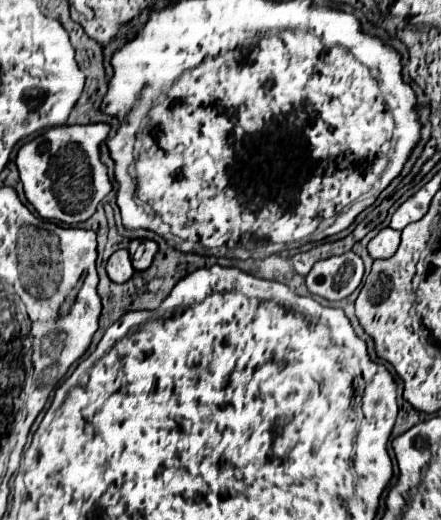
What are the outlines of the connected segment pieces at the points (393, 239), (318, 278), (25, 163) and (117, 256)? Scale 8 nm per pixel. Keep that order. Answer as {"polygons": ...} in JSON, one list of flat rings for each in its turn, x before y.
{"polygons":[[[387,227,383,231,379,231,379,235,375,239,371,239,369,243,369,255,373,261,377,259,389,259,391,255,395,255,397,247,399,247,399,241,401,241,401,233]],[[347,251,339,257,317,261,307,275,307,287,311,295,319,295,327,301,341,301,359,287,363,271,363,261,353,251]],[[61,125,43,131,17,151,15,165,23,181,25,197,35,207,39,217,77,225,87,221,99,201,111,191,107,169,99,159,99,143,107,139,109,125]],[[119,249,119,251,115,251,109,257,109,261,107,261,107,275,115,283,125,283,125,281,131,279,133,267,131,267,131,259,129,259,129,251,127,249]]]}

